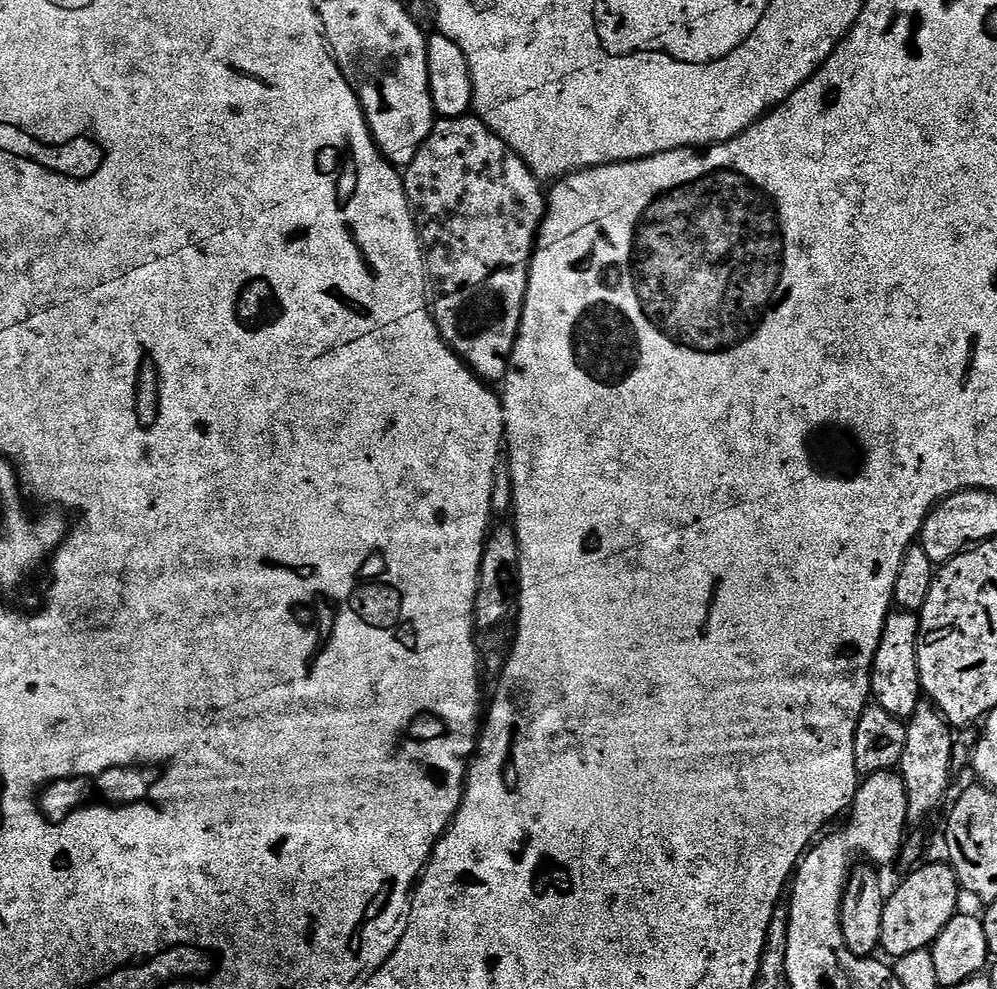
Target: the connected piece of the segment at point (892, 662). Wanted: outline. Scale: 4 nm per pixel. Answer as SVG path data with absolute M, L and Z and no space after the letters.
M905 610L889 612L872 663L872 696L875 703L884 710L890 710L890 714L901 718L911 718L916 707L922 702L918 670L919 637L920 618L917 613Z

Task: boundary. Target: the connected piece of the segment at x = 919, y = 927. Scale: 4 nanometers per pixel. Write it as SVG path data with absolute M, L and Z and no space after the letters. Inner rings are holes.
M947 862L941 864L921 863L884 901L880 948L888 958L905 956L914 950L931 949L932 943L942 934L942 930L953 916L957 915L962 897L960 879ZM888 955L888 956L887 956Z

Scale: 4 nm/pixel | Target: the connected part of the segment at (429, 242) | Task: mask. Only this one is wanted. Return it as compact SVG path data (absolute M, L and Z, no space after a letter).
M467 114L452 119L437 119L432 125L432 133L426 142L414 154L412 161L402 172L404 189L408 195L408 205L412 207L412 216L416 220L416 229L420 235L420 245L424 247L424 259L428 265L428 279L434 289L430 300L432 317L436 319L438 330L447 344L456 351L457 356L472 369L472 372L485 382L503 381L508 372L508 363L518 338L518 330L522 322L522 310L526 302L528 289L528 268L532 265L532 250L536 247L536 234L544 220L546 211L546 192L541 181L528 169L526 162L498 134L494 134L475 115Z

